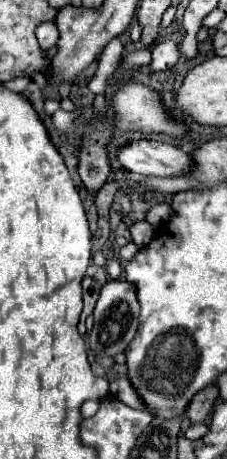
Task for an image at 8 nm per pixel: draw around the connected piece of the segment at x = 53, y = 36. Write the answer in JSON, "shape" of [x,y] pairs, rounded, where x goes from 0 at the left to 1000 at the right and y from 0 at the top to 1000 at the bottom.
{"shape":[[[207,46],[207,50],[181,50],[172,59],[163,59],[163,89],[172,89],[172,102],[189,107],[189,111],[216,111],[216,107],[233,107],[242,102],[242,94],[251,94],[251,85],[260,85],[260,68],[251,68],[251,59],[225,50],[225,46]]]}

